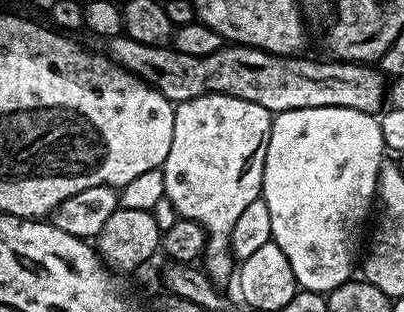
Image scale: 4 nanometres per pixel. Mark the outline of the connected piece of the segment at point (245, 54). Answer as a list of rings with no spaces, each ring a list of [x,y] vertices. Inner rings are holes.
[[[124,35],[108,38],[107,45],[107,55],[116,65],[122,65],[174,103],[208,93],[226,93],[235,99],[247,99],[247,103],[259,103],[259,107],[267,107],[269,113],[276,115],[303,107],[351,107],[351,111],[376,114],[377,108],[387,101],[386,78],[369,63],[312,61],[306,55],[280,57],[232,43],[211,55],[192,57],[172,47],[135,43],[135,39]]]

